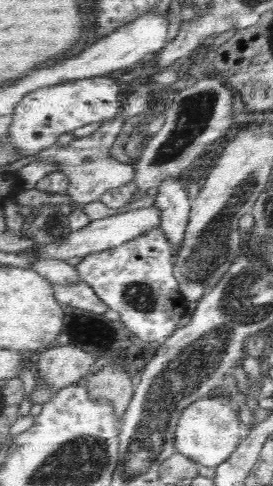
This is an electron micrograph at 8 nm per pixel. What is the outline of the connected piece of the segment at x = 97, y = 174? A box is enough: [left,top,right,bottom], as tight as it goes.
[29,80,152,231]

